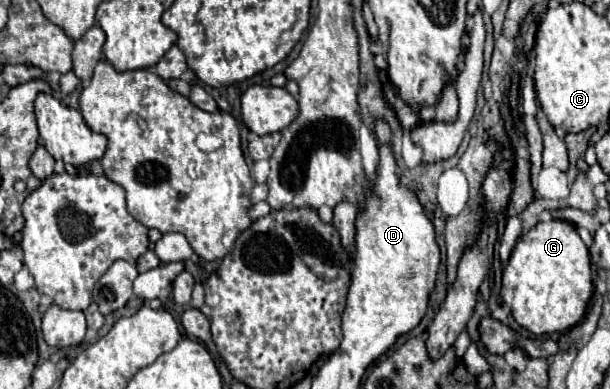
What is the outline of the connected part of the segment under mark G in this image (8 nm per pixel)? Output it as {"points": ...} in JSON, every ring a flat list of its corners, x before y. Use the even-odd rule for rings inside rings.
{"points":[[550,219,536,223,518,239,510,261,504,267,500,297,512,309,518,325,534,335,550,335,578,325,592,293,594,285,588,247,570,223]]}

